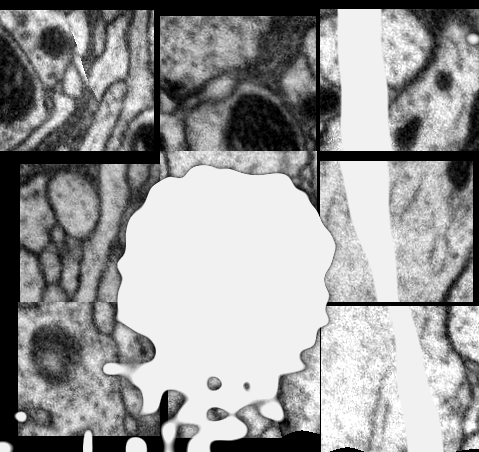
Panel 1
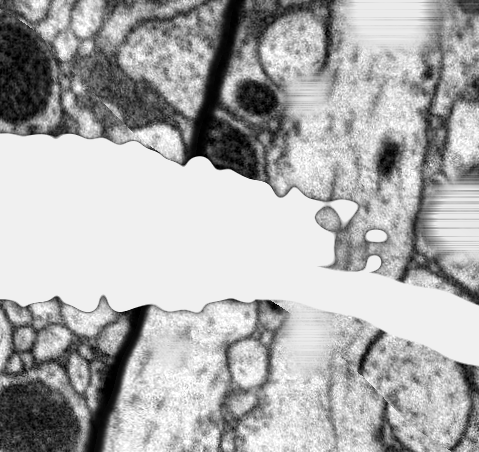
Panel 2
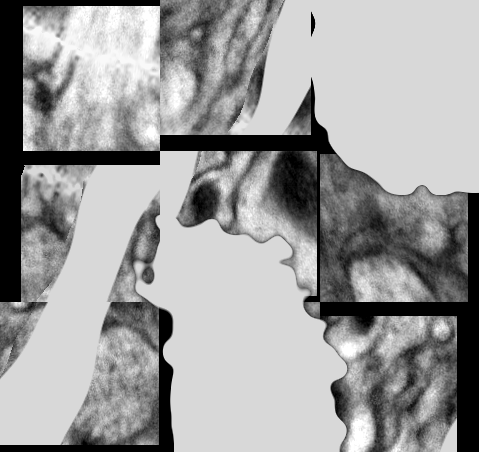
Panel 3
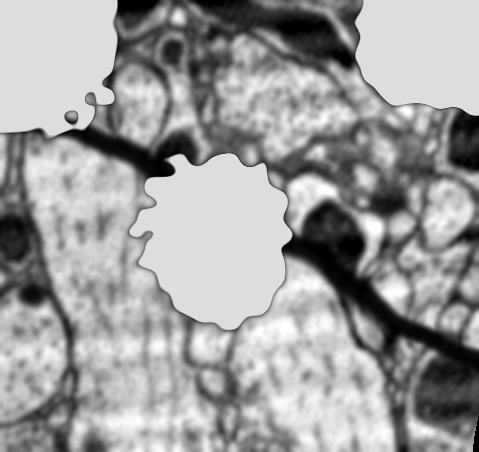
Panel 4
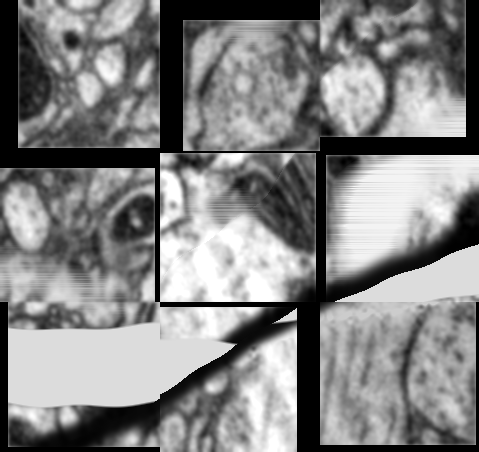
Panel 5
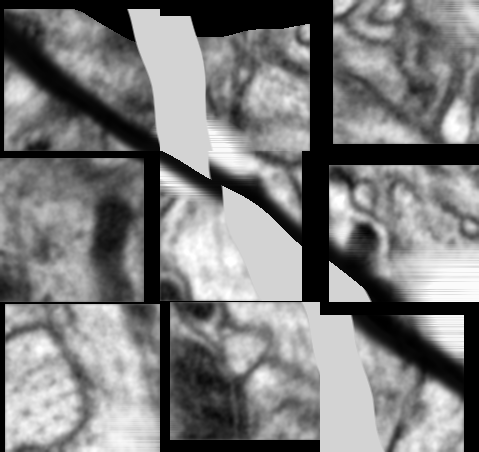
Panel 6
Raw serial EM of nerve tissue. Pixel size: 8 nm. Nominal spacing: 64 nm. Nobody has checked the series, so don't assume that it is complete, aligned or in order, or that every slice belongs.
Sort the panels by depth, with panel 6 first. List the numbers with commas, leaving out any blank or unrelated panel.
6, 3, 1, 5, 2, 4

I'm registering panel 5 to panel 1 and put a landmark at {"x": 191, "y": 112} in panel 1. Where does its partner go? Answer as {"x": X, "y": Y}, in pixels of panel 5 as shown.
{"x": 200, "y": 175}

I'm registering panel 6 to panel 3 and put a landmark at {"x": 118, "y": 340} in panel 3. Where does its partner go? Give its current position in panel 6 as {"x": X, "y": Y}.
{"x": 284, "y": 80}

